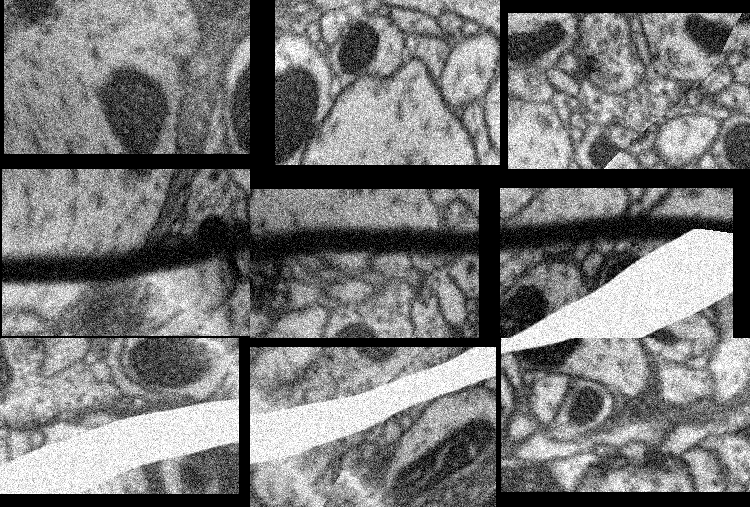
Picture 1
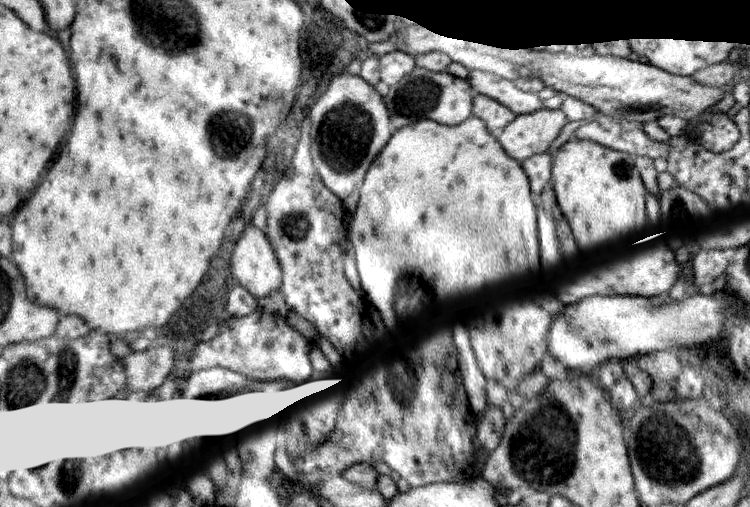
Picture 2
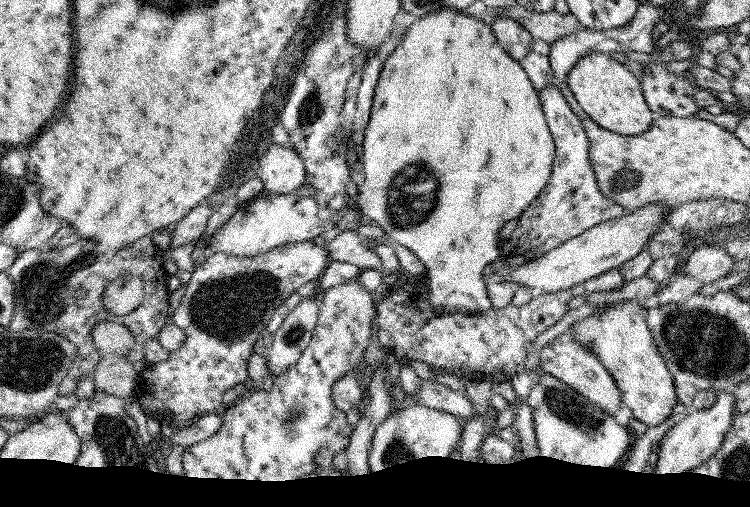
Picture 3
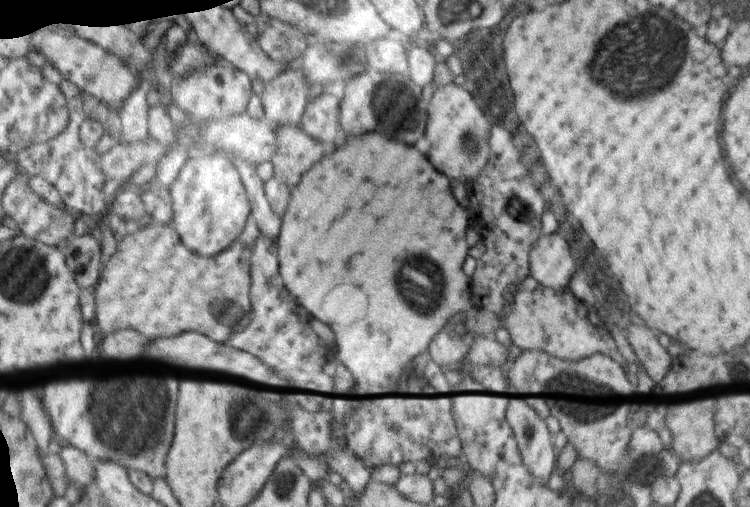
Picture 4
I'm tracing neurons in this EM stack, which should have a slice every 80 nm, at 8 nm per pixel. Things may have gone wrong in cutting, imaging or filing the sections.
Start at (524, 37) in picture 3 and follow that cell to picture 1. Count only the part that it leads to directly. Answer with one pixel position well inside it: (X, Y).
(469, 66)

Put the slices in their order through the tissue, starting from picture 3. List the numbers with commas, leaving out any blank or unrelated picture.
3, 4, 2, 1

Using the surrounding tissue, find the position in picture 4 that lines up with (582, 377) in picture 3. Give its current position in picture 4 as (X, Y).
(253, 462)

